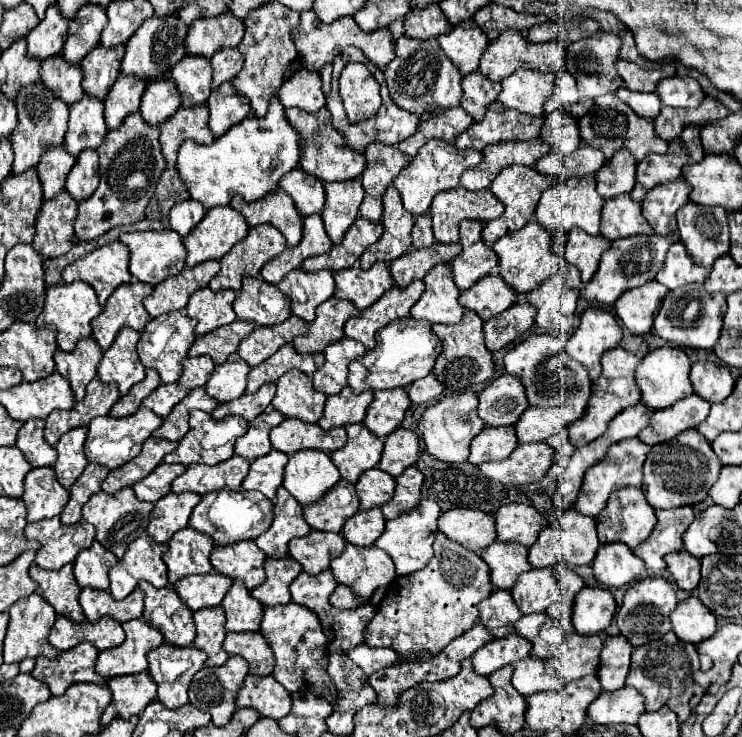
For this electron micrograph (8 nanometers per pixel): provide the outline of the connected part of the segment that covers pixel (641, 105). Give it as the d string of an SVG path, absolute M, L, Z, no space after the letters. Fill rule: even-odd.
M619 88L615 92L623 102L627 102L635 114L643 116L643 118L655 118L661 112L661 102L657 98L657 94L641 94L641 92L631 92L627 88Z

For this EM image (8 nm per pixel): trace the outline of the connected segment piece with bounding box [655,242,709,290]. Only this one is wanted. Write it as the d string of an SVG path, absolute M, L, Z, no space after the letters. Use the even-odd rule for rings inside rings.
M677 242L669 248L665 264L657 272L655 280L661 282L663 286L667 286L669 290L675 290L675 288L691 284L691 282L703 284L707 276L709 276L709 270L705 270L703 266L697 266L685 252L685 246L681 242Z

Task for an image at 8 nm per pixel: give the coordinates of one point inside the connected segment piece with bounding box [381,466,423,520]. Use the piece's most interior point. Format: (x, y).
(407, 494)

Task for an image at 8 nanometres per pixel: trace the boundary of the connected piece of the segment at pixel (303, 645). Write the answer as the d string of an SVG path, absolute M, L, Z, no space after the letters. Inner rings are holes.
M289 602L285 606L265 606L261 618L261 634L269 642L275 654L273 676L289 692L295 690L317 690L329 702L335 702L335 686L327 676L327 638L321 630L317 614L305 606Z

